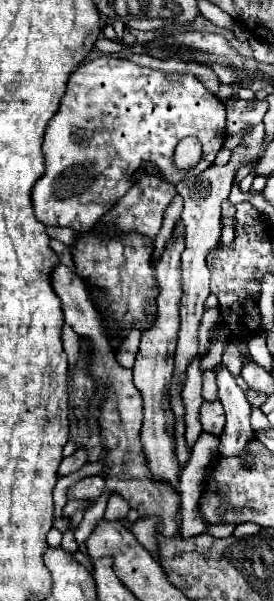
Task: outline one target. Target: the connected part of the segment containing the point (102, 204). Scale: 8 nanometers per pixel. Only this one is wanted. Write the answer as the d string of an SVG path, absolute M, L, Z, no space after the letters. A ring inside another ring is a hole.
M97 57L89 63L83 63L71 75L67 83L67 93L61 99L61 107L47 125L43 141L45 175L33 185L31 191L35 217L43 225L89 231L131 189L131 177L139 171L143 163L157 165L167 181L179 183L185 177L195 177L211 167L217 151L223 147L225 137L225 103L219 101L211 91L207 91L197 77L181 73L169 75L157 69L139 67L121 57ZM187 135L195 135L201 141L203 157L193 169L179 171L173 167L173 151L175 145Z

